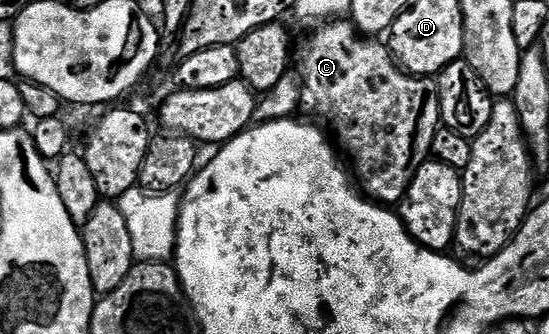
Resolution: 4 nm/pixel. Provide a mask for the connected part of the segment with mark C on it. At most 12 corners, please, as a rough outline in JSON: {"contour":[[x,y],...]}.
{"contour":[[345,19],[302,48],[301,111],[361,191],[401,205],[437,83]]}

